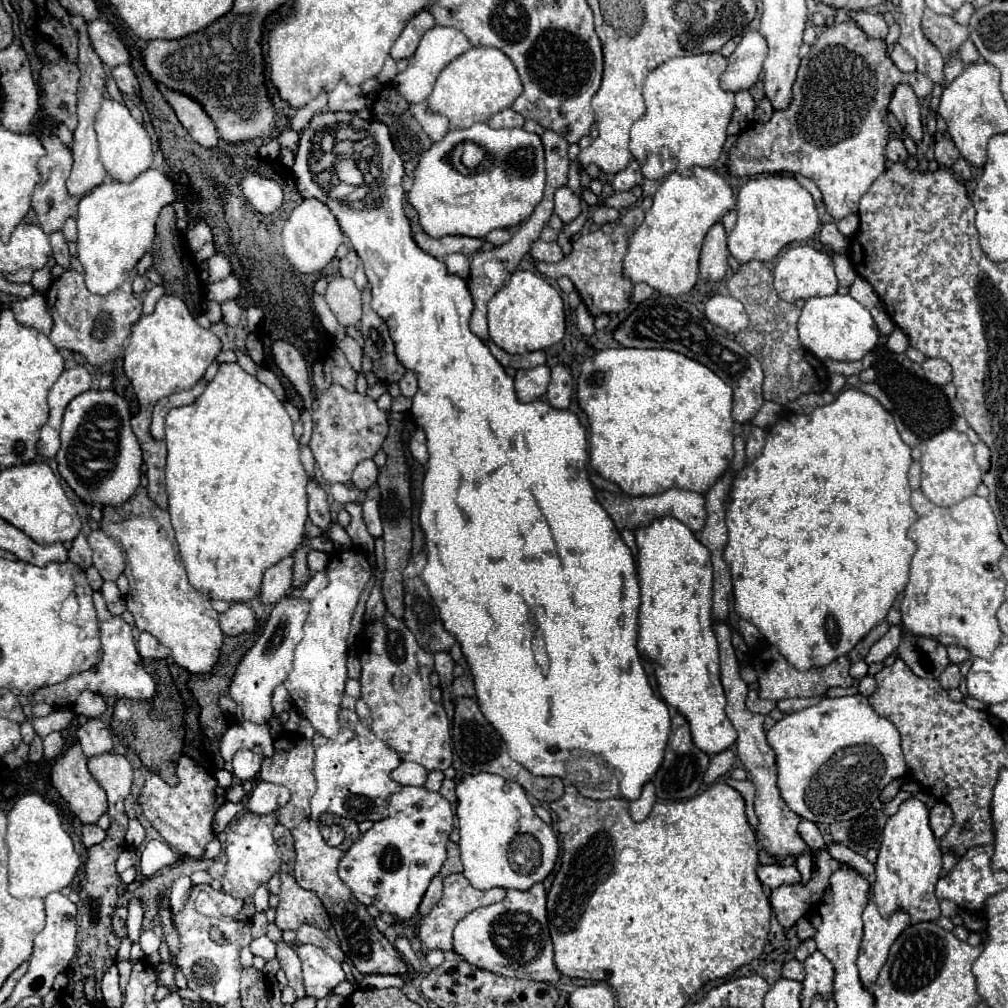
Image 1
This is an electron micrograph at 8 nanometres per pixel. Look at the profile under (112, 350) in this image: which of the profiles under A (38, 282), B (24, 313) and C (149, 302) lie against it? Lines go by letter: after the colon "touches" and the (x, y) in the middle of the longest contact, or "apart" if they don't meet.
A: touches (47, 287)
B: touches (49, 312)
C: touches (140, 306)

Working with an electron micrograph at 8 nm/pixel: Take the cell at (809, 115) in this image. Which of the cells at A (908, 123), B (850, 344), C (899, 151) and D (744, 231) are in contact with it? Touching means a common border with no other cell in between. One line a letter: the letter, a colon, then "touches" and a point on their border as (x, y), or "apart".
A: touches (910, 87)
B: apart
C: touches (885, 149)
D: touches (767, 173)

